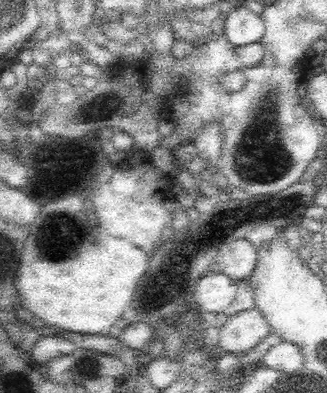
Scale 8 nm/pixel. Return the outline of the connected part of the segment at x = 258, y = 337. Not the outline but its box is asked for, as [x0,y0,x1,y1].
[217,308,271,353]

